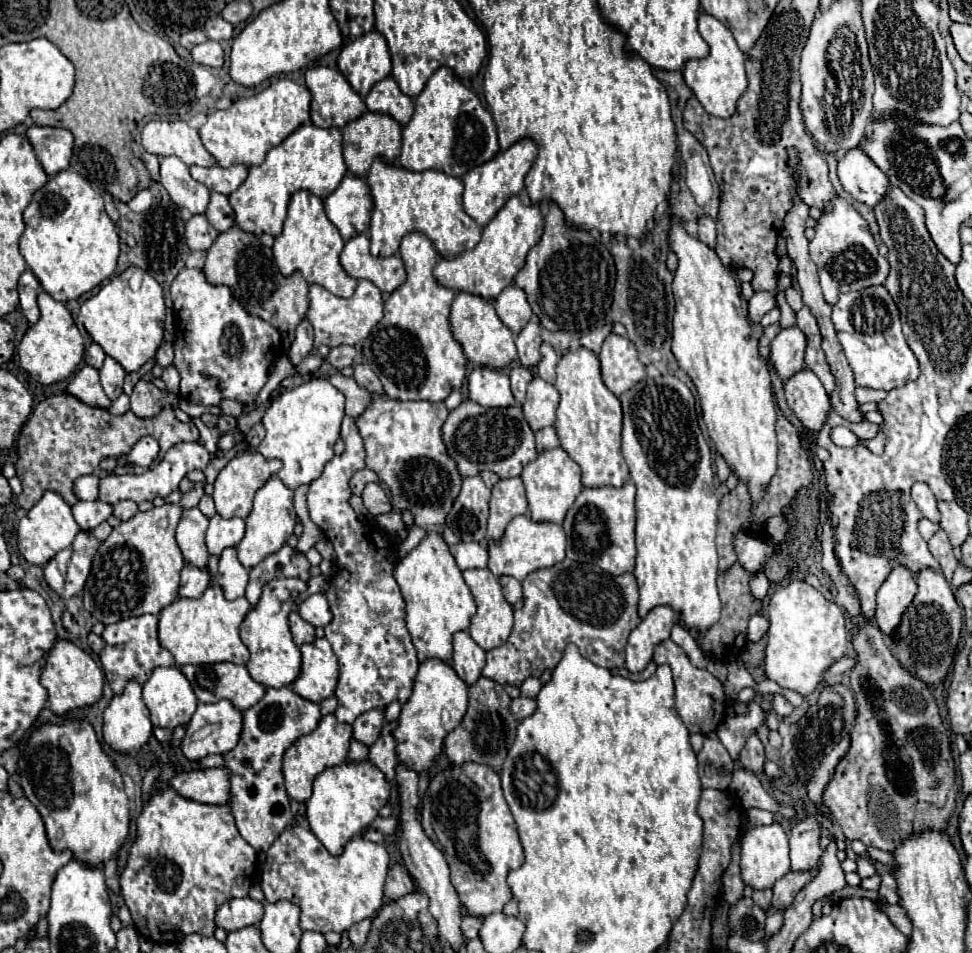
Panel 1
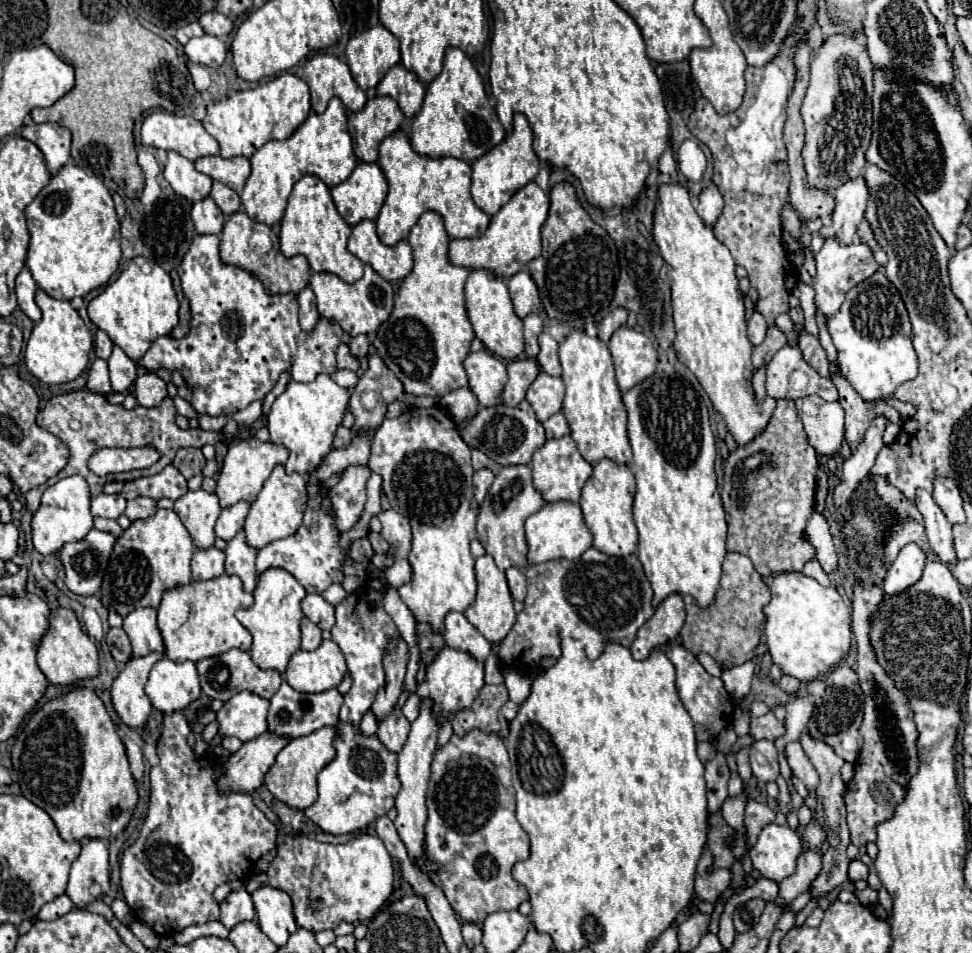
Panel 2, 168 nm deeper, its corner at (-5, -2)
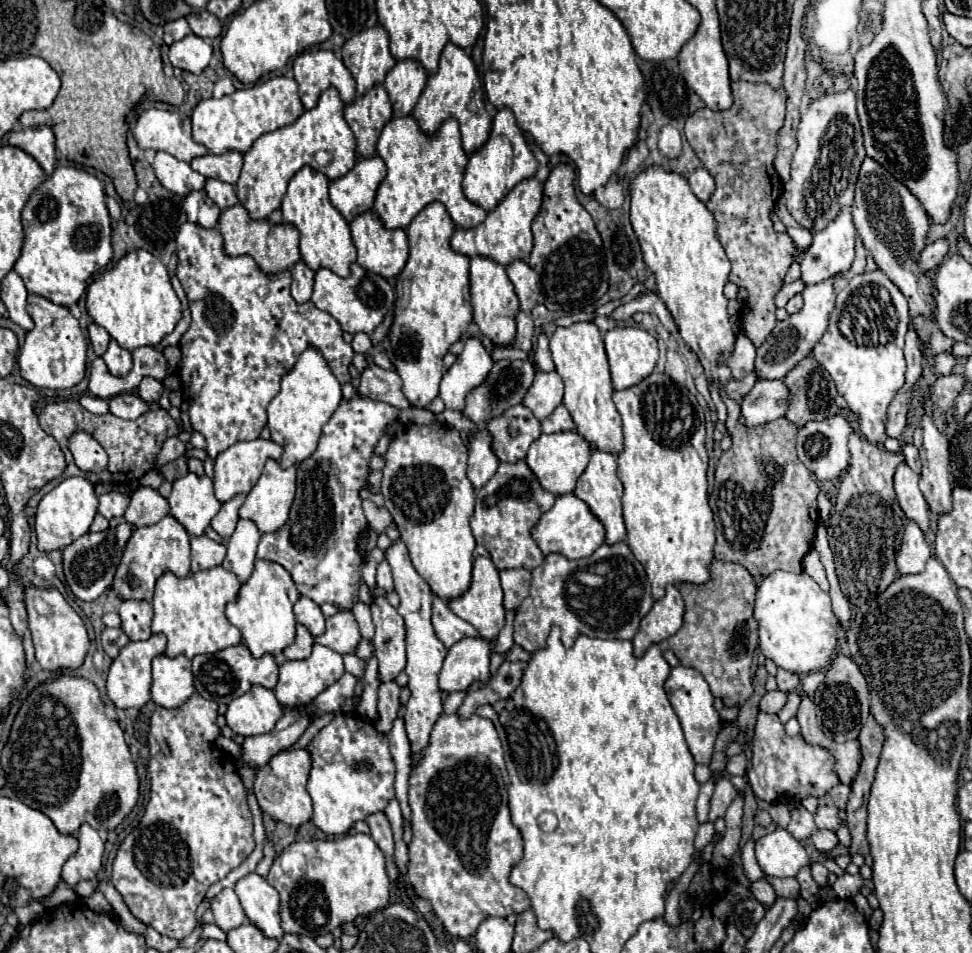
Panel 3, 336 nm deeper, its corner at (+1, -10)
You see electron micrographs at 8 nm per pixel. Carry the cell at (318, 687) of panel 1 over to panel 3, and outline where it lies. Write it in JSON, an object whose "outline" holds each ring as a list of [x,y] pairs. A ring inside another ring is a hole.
{"outline":[[[314,643],[312,655],[308,659],[302,661],[284,661],[280,665],[280,675],[278,675],[278,683],[274,687],[276,699],[282,705],[288,707],[296,707],[296,705],[306,705],[310,703],[314,697],[318,697],[328,685],[332,685],[336,679],[340,679],[340,675],[344,673],[344,663],[342,663],[342,655],[336,653],[330,647],[318,645]]]}

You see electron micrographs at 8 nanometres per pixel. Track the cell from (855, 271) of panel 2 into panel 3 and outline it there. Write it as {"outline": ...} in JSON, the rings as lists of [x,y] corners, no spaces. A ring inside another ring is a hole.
{"outline":[[[828,279],[828,283],[818,283],[812,287],[806,287],[802,291],[804,305],[798,313],[790,315],[786,321],[778,321],[772,333],[766,337],[764,345],[758,347],[756,353],[756,363],[754,363],[754,373],[758,379],[784,379],[788,371],[792,371],[804,357],[810,355],[812,347],[822,339],[824,331],[828,329],[828,315],[834,307],[836,299],[836,279]]]}

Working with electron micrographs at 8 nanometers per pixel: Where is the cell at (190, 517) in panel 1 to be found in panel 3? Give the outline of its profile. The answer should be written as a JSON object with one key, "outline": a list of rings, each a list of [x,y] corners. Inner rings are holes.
{"outline":[[[190,471],[172,483],[168,501],[170,515],[176,517],[190,535],[202,535],[220,509],[212,479],[208,475],[198,477]]]}

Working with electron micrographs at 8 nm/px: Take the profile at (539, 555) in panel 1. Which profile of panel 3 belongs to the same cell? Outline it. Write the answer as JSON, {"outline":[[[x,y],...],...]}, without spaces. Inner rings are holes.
{"outline":[[[568,493],[560,495],[554,507],[542,515],[540,523],[532,531],[532,537],[544,555],[562,553],[568,559],[580,559],[590,557],[606,541],[606,529],[582,499],[578,499],[574,493]]]}

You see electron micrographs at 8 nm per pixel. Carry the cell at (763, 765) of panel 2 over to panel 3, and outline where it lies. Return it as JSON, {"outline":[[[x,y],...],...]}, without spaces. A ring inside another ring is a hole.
{"outline":[[[764,711],[758,713],[752,751],[752,775],[748,775],[748,781],[754,789],[754,795],[768,803],[778,801],[784,795],[790,795],[798,801],[806,797],[824,797],[834,785],[840,783],[838,775],[834,773],[832,753],[820,745],[806,743],[802,735],[790,737],[784,731],[778,715],[770,715]]]}

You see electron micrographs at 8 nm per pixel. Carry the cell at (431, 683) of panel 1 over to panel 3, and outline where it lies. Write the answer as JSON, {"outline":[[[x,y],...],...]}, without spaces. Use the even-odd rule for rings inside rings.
{"outline":[[[464,637],[448,649],[444,667],[440,671],[440,689],[444,693],[468,691],[480,679],[490,679],[492,639]]]}

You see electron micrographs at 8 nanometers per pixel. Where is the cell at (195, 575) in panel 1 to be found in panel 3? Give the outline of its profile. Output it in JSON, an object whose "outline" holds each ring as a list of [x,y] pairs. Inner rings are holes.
{"outline":[[[208,535],[192,537],[192,573],[222,565],[226,555],[226,545],[210,539]]]}

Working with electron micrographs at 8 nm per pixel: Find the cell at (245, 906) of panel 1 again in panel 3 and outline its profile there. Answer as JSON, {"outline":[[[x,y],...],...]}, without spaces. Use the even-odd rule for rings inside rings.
{"outline":[[[222,889],[212,901],[210,901],[210,909],[214,913],[214,921],[220,929],[224,929],[226,933],[234,927],[240,927],[248,921],[238,895],[234,893],[234,889]]]}

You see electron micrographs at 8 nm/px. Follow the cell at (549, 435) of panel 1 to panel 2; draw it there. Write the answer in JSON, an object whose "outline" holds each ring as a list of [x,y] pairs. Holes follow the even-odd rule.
{"outline":[[[556,413],[552,415],[546,423],[544,423],[544,429],[546,429],[546,439],[560,439],[564,435],[570,433],[570,427],[566,423],[566,417],[562,413]]]}

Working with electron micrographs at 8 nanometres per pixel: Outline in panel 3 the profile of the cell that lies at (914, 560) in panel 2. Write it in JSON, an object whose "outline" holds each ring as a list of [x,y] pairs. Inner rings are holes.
{"outline":[[[910,521],[902,539],[902,547],[900,553],[896,557],[896,565],[898,565],[898,575],[906,575],[906,573],[916,573],[924,569],[924,563],[930,559],[932,551],[924,539],[922,529]]]}

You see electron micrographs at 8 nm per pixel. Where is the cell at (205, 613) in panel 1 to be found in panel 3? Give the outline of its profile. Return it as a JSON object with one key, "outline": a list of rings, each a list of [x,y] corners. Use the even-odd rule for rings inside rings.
{"outline":[[[222,565],[204,569],[198,573],[190,573],[186,577],[176,577],[172,571],[166,571],[156,581],[154,591],[154,619],[152,633],[164,633],[168,639],[166,655],[186,655],[192,659],[200,653],[216,653],[224,647],[232,647],[242,641],[240,629],[234,627],[226,615],[224,607],[232,599],[236,599],[240,589],[238,577],[224,569]]]}

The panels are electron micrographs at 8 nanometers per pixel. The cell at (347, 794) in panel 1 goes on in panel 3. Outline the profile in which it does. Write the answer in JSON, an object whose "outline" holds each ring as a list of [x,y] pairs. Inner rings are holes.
{"outline":[[[338,715],[306,745],[312,757],[312,769],[308,775],[308,793],[314,803],[312,821],[328,835],[344,835],[356,823],[366,819],[370,813],[382,811],[394,797],[394,775],[396,765],[388,749],[388,737],[380,733],[374,723],[364,721],[360,715]]]}

